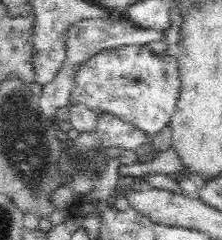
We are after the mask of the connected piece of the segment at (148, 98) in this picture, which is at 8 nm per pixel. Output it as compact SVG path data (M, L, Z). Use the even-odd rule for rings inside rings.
M148 45L100 50L76 66L67 106L82 105L96 116L112 115L154 138L175 113L181 89L179 58L155 54Z

